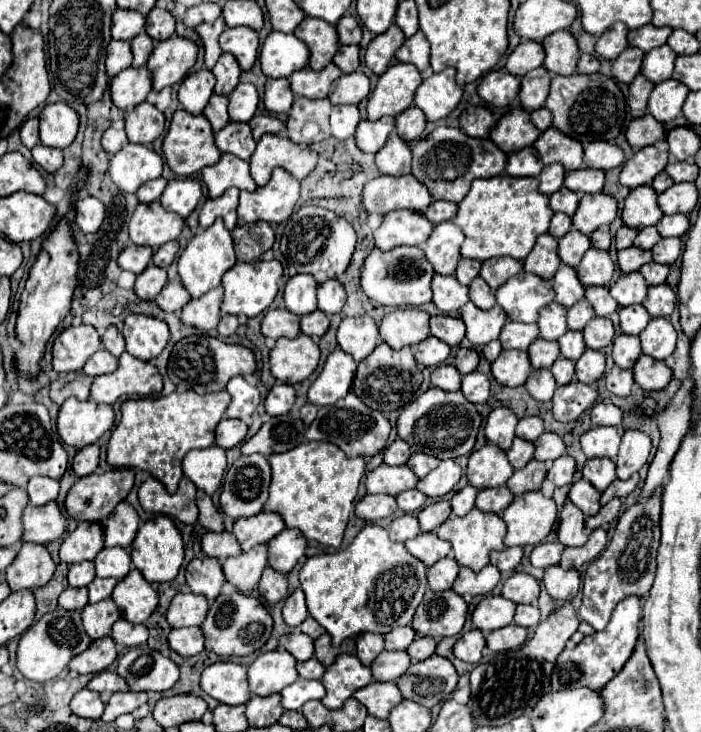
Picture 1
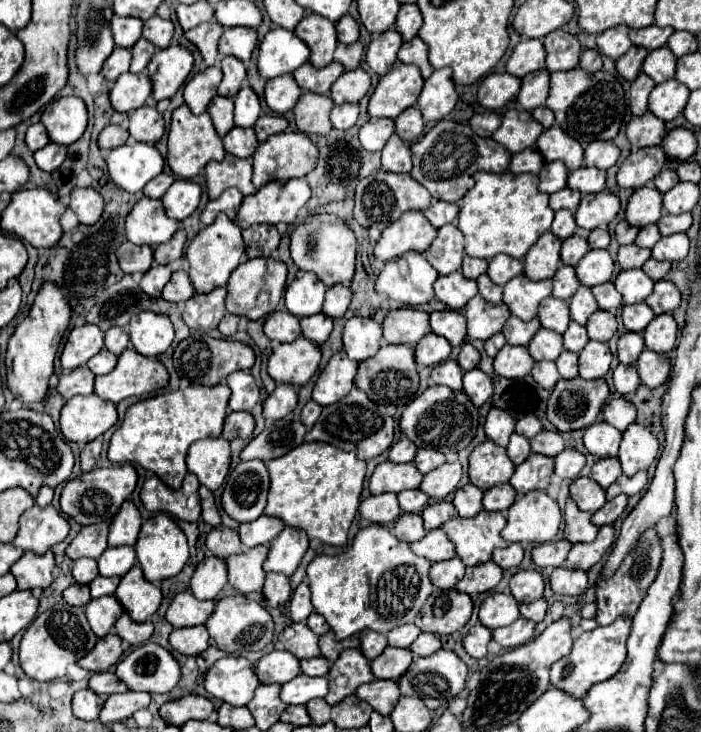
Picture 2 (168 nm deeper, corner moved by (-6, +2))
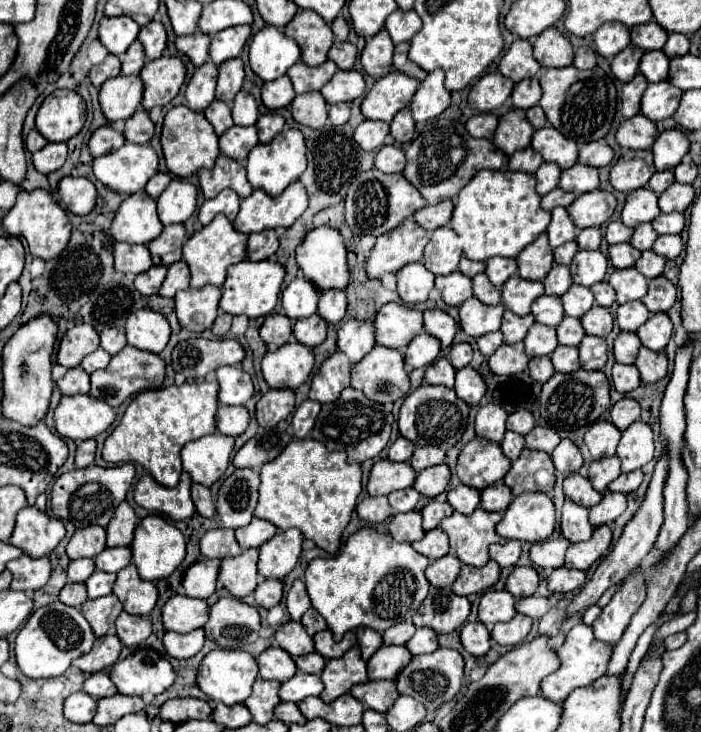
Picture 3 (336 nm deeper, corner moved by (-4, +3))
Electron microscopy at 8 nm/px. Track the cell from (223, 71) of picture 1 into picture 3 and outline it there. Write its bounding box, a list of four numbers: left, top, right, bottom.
[215,59,243,105]

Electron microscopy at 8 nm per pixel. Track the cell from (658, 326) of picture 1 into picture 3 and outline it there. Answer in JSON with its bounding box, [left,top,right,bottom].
[637,313,671,351]

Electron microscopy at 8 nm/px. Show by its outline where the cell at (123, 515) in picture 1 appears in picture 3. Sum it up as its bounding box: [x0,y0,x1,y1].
[106,501,137,547]

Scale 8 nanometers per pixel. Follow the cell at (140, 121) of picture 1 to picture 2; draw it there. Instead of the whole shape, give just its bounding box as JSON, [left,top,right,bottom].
[129,106,165,144]

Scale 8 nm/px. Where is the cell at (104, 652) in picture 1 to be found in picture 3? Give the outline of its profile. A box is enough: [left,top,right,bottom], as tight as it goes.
[73,635,121,673]

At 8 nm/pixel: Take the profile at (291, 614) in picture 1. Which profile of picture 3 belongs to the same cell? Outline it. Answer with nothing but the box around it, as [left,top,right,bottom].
[287,579,311,621]

